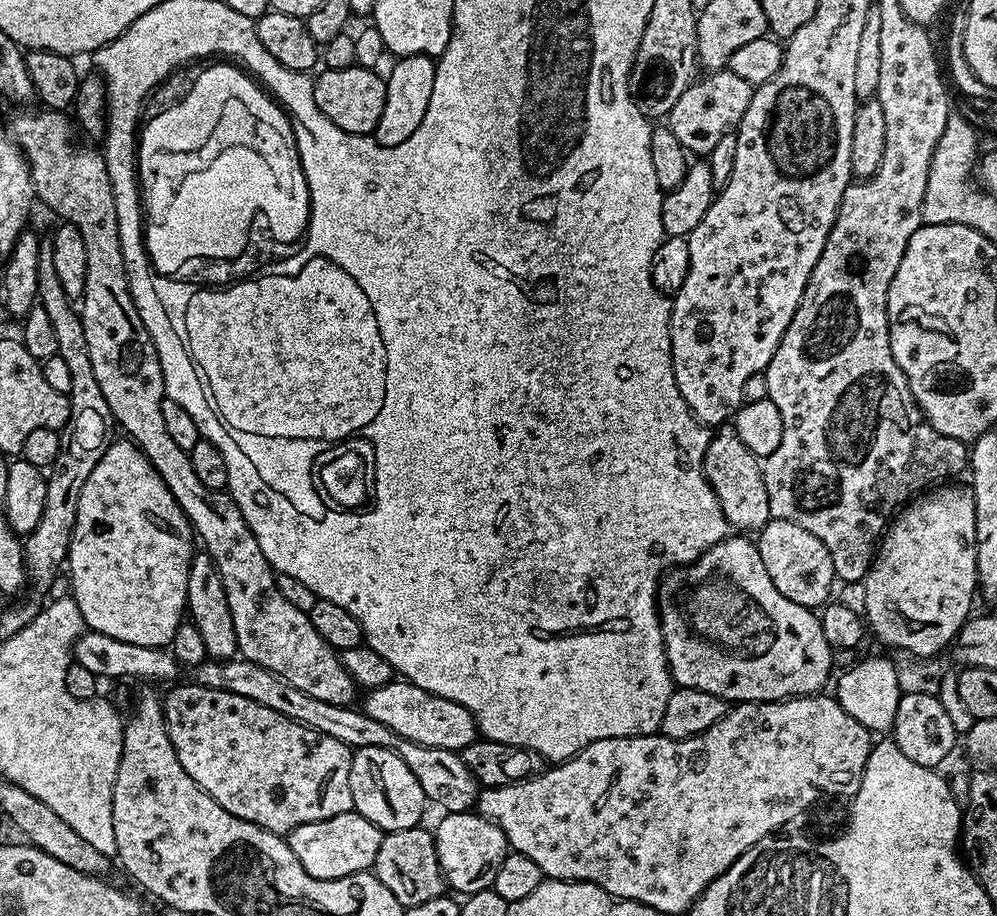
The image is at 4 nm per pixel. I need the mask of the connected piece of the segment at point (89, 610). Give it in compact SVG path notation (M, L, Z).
M120 438L117 444L116 441L109 443L98 466L94 466L90 478L86 478L86 486L82 486L78 518L74 522L66 561L66 572L72 575L70 595L76 601L85 625L93 632L118 638L118 642L168 648L174 630L186 616L188 575L194 555L192 540L192 524L143 452L127 438Z

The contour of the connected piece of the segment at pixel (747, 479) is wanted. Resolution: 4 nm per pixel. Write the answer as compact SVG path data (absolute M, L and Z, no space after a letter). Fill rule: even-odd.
M724 426L713 433L704 452L704 473L719 498L729 525L759 530L771 518L763 465L759 457L743 445L735 427Z

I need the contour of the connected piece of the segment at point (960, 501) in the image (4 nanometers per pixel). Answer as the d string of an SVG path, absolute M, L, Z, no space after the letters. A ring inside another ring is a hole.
M950 486L939 489L940 498L921 497L908 505L905 505L899 514L893 519L889 530L885 533L880 544L878 557L873 559L872 565L864 577L863 582L866 586L865 598L865 619L869 629L876 634L877 638L884 644L890 646L889 649L909 652L918 657L935 657L940 654L940 650L946 647L959 635L960 629L971 612L972 600L976 598L977 585L977 558L976 558L976 535L974 534L974 500L971 489L967 486Z

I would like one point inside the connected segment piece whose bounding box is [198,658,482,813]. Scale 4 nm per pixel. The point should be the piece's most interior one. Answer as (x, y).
(445, 781)

